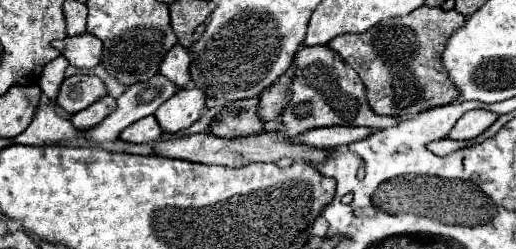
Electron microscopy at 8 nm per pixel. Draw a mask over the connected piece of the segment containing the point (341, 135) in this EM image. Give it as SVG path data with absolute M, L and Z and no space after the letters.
M319 127L319 129L311 129L305 131L299 139L291 139L291 141L299 141L305 145L313 145L319 149L337 149L337 147L345 147L349 143L361 141L365 137L369 137L375 129L367 129L367 127Z

